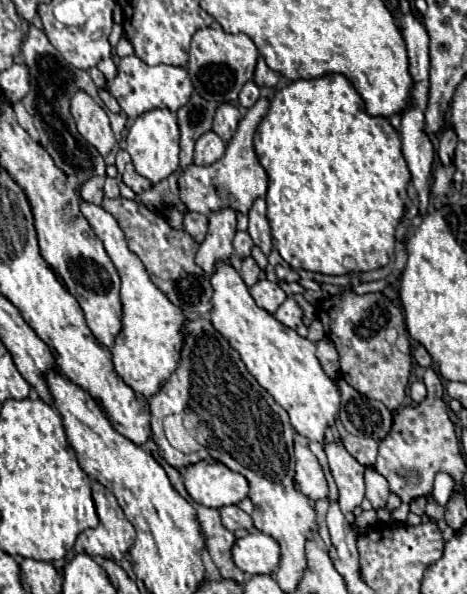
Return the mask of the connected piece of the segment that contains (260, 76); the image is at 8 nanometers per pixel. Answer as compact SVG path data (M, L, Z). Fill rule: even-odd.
M263 58L257 60L257 68L255 68L255 84L257 84L259 88L273 88L273 86L279 82L279 78L281 78L281 74L275 72L275 70L271 70L271 68L265 64Z

